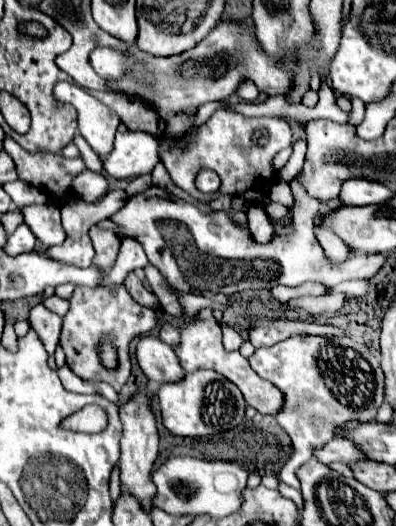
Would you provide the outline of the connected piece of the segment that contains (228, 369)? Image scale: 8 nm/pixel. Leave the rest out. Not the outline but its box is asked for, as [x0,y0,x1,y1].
[175,308,283,414]

